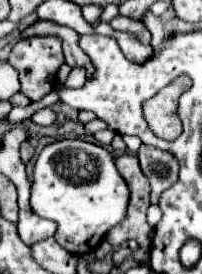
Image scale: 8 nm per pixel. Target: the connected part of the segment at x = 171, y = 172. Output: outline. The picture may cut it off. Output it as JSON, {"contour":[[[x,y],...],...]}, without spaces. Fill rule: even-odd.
{"contour":[[[148,144],[140,146],[138,160],[152,186],[152,204],[158,204],[160,194],[178,178],[178,162],[176,158],[172,158],[170,152],[158,150]]]}

